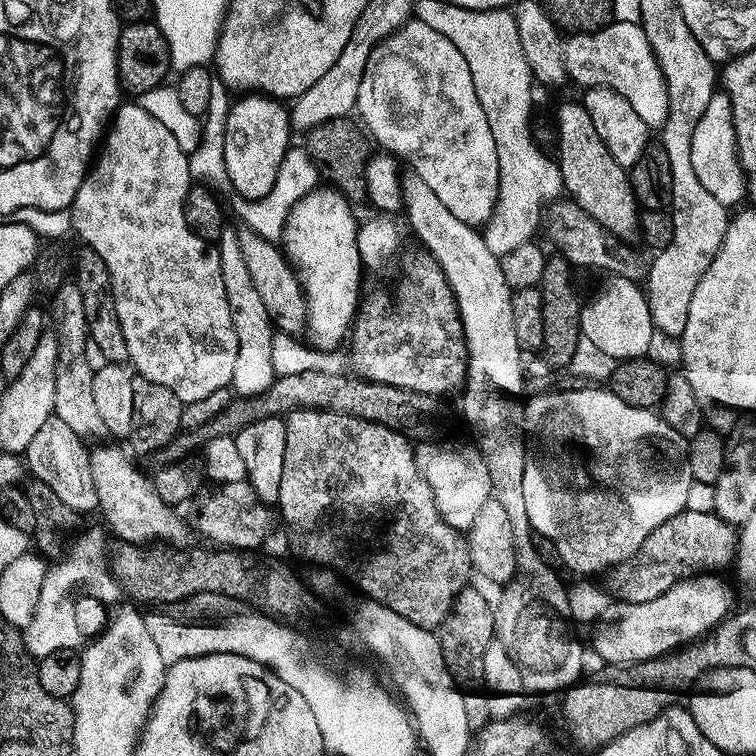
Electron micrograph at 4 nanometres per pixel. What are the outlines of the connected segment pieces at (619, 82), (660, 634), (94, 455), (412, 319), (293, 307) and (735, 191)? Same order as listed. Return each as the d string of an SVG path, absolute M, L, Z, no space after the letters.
M614 20L597 32L569 35L562 47L564 65L572 82L582 85L582 88L613 89L630 102L649 129L661 129L667 116L667 85L640 23Z
M700 574L695 578L684 578L673 583L661 594L633 603L636 605L609 632L601 634L601 658L608 664L629 664L632 666L651 657L659 649L656 648L659 644L665 644L665 649L672 650L681 641L688 642L693 638L703 637L709 630L715 628L724 617L728 616L732 608L730 607L732 592L716 576L719 575Z
M129 445L93 449L90 454L91 473L98 493L98 510L104 514L111 535L119 541L141 546L158 541L176 549L188 549L193 545L194 530L178 516L175 507L159 497L151 477L144 476L134 464L135 453Z
M422 254L409 262L393 304L384 296L376 296L366 304L355 317L350 329L352 364L361 377L374 383L389 384L402 390L439 398L446 398L451 392L459 393L465 387L468 377L468 350L459 306L440 265L432 256Z
M250 228L239 229L240 250L244 255L244 261L248 272L252 276L252 282L260 295L260 299L268 312L273 325L283 334L293 338L303 335L307 331L308 322L308 301L304 291L300 287L300 279L297 273L291 268L283 251L273 244L261 238Z
M715 94L706 106L705 113L694 128L693 142L690 143L691 165L698 179L718 198L718 202L734 206L740 199L745 199L746 185L744 173L740 170L740 161L736 158L736 135L732 129L732 107L727 95Z

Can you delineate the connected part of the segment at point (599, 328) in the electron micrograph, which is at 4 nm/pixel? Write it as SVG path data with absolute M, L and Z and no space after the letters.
M618 275L608 278L604 289L589 304L583 305L581 325L583 339L594 342L594 346L610 354L617 362L643 357L654 335L645 289L637 281L627 280L625 276Z

